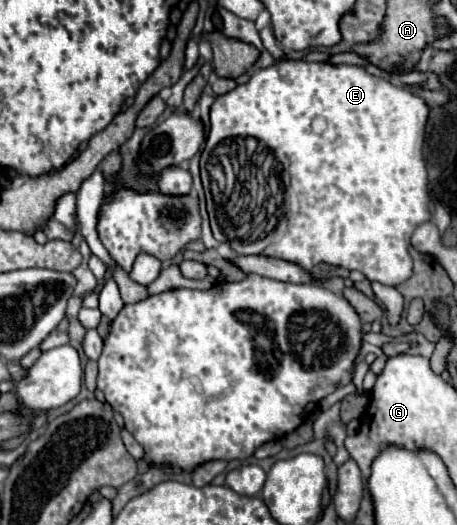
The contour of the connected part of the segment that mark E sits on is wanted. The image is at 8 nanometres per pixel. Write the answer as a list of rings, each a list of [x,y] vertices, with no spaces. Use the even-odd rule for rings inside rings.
[[[285,60],[285,62],[275,62],[269,68],[261,68],[261,70],[253,72],[249,82],[239,84],[235,90],[227,92],[223,96],[217,96],[211,106],[211,112],[209,112],[211,128],[209,128],[209,134],[205,140],[205,148],[201,152],[201,180],[203,180],[203,188],[205,188],[207,214],[209,214],[209,224],[211,224],[213,236],[219,242],[227,242],[237,254],[261,254],[261,256],[269,256],[269,258],[279,258],[285,262],[293,262],[307,272],[311,272],[313,266],[325,262],[325,264],[341,266],[347,270],[359,270],[371,282],[381,282],[385,286],[397,286],[397,284],[405,282],[413,270],[413,262],[407,252],[409,238],[419,224],[429,220],[429,208],[427,208],[427,204],[429,204],[427,182],[429,180],[427,180],[427,170],[425,170],[425,162],[423,162],[423,154],[421,154],[425,122],[427,122],[427,104],[421,98],[407,92],[403,86],[397,86],[397,84],[391,84],[387,80],[367,74],[365,68],[361,68],[361,66]],[[271,156],[279,164],[281,164],[281,156],[287,158],[291,196],[285,194],[283,186],[269,186],[269,158]]]

